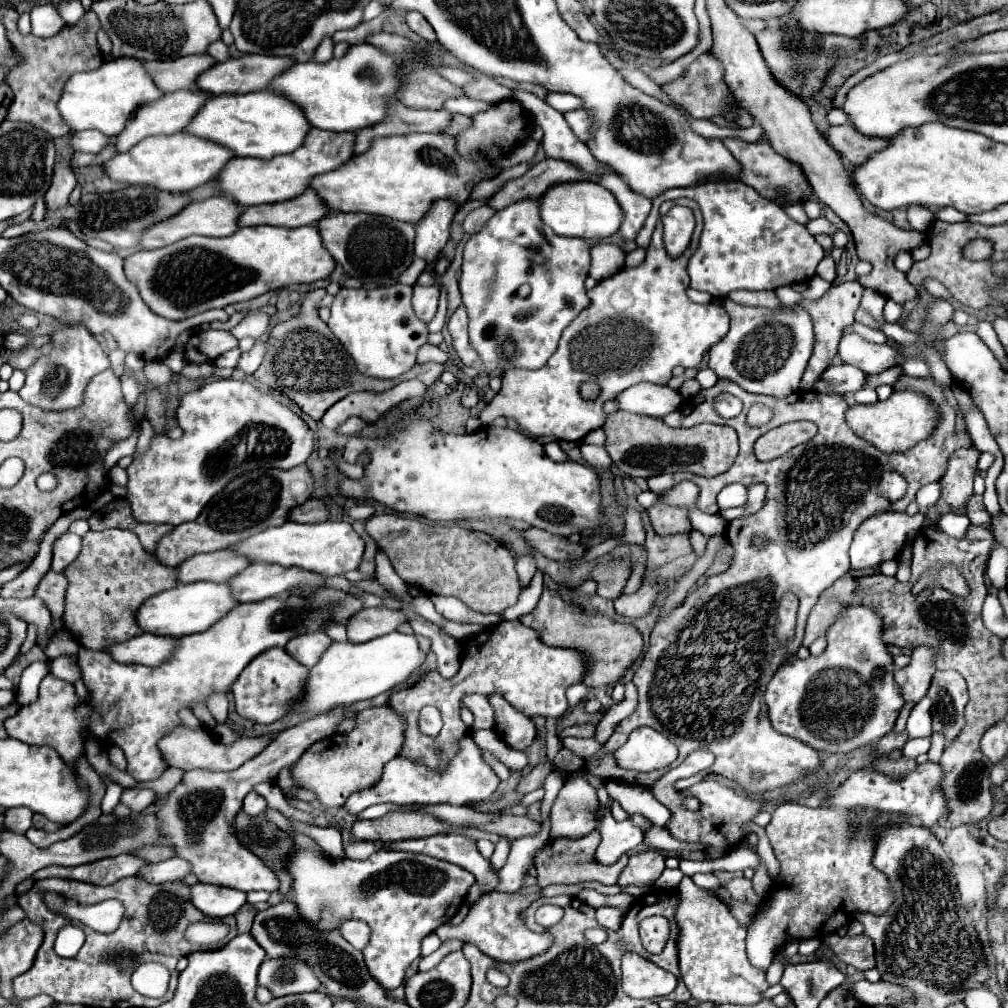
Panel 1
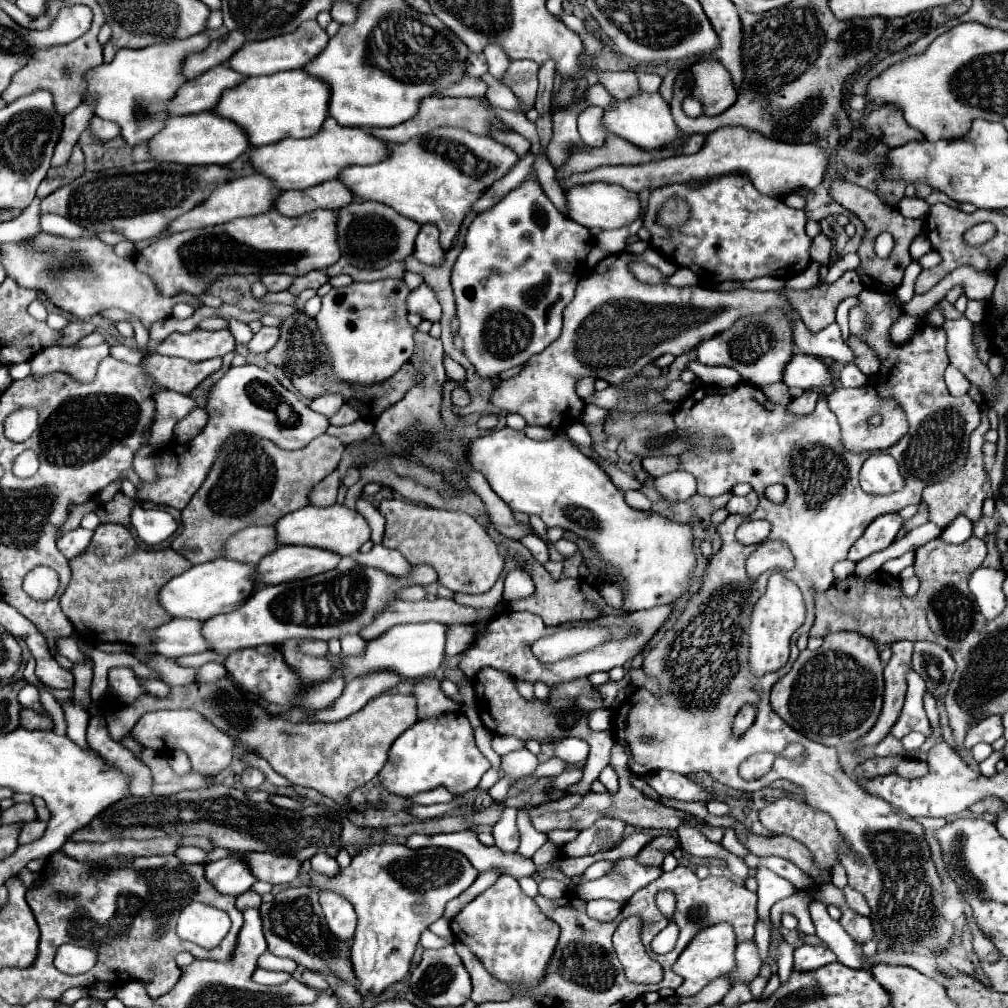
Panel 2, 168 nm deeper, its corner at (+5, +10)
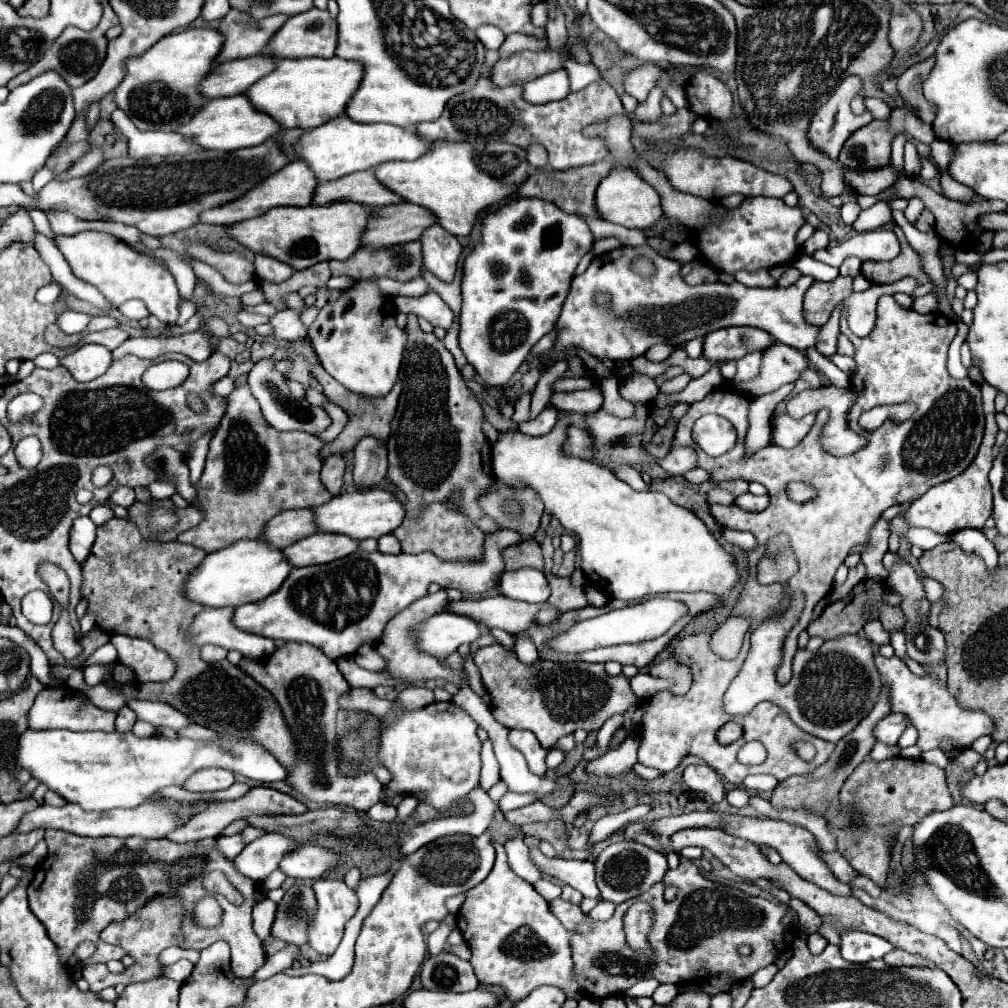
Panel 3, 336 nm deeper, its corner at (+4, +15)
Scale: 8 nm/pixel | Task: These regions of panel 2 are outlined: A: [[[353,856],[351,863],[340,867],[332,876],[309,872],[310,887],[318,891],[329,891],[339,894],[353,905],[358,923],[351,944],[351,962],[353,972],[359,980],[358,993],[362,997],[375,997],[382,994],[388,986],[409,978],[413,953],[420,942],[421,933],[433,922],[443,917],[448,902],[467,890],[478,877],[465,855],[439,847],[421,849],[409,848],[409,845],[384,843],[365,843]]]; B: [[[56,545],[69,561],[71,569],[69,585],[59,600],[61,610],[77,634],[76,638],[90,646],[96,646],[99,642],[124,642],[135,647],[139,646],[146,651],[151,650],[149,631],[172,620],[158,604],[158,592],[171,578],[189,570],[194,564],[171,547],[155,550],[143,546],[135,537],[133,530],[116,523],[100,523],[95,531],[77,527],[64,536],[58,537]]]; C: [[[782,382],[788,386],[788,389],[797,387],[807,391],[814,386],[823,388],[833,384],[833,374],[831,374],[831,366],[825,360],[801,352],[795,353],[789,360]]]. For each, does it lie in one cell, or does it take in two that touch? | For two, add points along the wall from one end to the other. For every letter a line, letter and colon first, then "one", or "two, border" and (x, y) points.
A: one
B: two, border (93, 531), (88, 545), (80, 553), (67, 560)
C: one

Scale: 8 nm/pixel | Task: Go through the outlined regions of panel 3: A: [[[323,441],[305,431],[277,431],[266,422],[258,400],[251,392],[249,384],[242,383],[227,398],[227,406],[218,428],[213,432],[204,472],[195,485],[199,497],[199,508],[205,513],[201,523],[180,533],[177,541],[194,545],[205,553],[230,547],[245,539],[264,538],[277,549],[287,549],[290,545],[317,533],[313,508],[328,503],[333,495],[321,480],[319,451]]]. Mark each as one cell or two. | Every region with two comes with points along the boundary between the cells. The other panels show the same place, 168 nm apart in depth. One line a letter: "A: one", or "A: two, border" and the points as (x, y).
A: two, border (312, 508), (302, 507), (281, 510), (265, 525), (260, 533), (261, 537)

